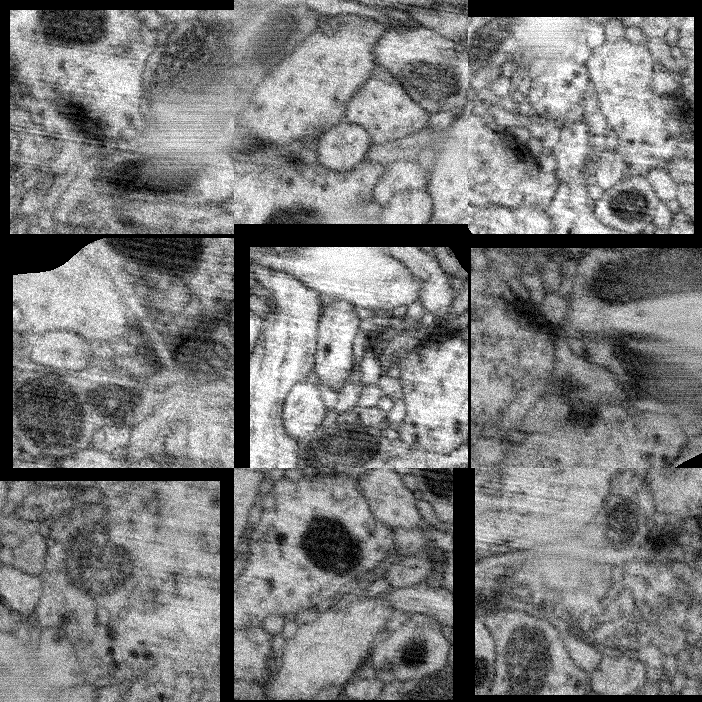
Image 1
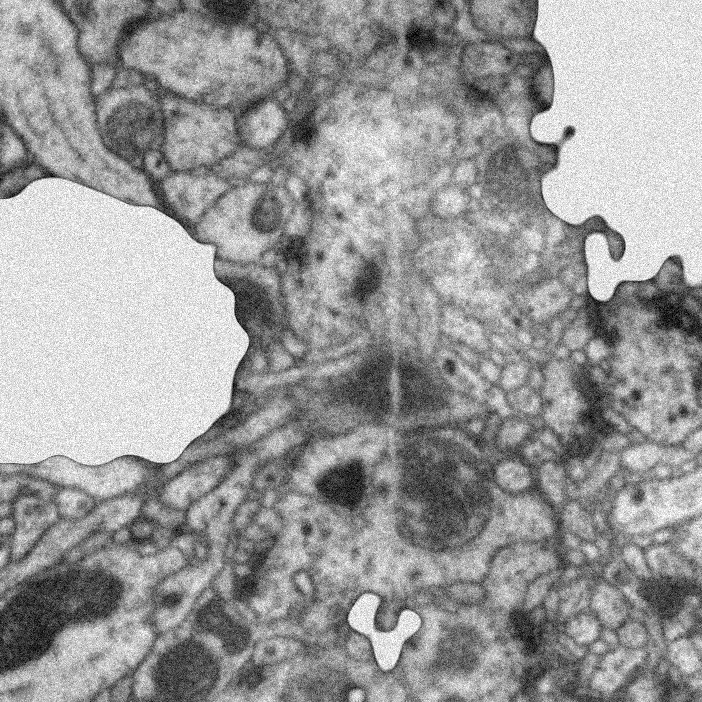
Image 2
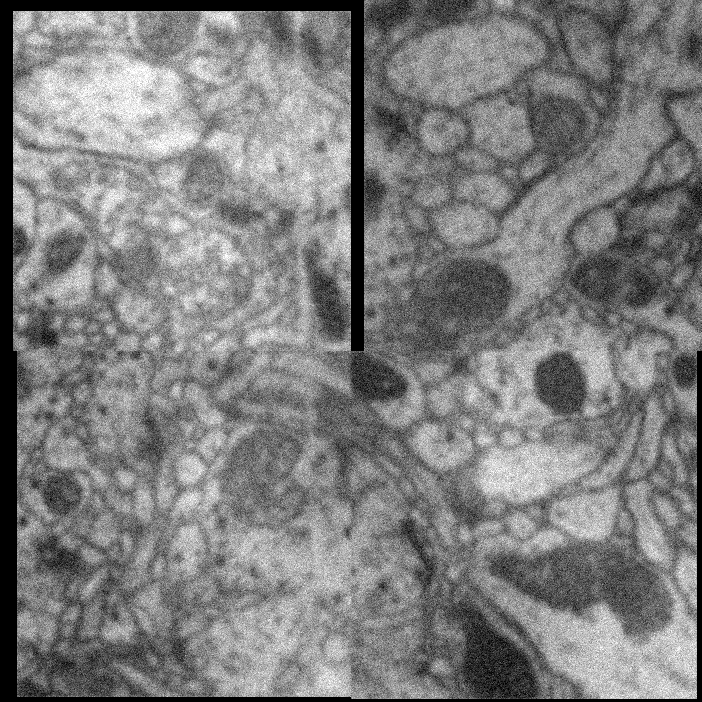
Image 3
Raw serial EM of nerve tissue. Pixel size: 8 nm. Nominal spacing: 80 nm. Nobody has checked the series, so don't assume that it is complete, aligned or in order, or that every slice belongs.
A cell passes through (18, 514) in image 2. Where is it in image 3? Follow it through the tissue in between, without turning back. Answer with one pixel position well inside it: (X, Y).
(649, 537)

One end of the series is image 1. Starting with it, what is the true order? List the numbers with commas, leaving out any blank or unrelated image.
1, 3, 2

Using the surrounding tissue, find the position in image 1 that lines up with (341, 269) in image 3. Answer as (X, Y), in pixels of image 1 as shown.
(83, 88)

